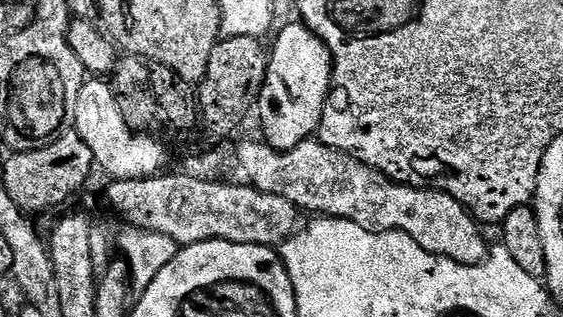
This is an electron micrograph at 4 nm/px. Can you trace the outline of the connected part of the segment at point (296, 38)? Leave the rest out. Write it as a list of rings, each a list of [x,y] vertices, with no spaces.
[[[291,21],[281,28],[278,36],[275,34],[274,47],[269,48],[268,54],[270,64],[266,70],[266,80],[262,86],[262,92],[256,104],[256,115],[262,118],[261,138],[270,147],[275,147],[277,151],[287,151],[296,149],[296,145],[306,142],[317,132],[326,98],[330,96],[330,78],[334,72],[334,63],[330,60],[330,51],[324,45],[316,33],[308,30],[305,23],[301,21]]]

